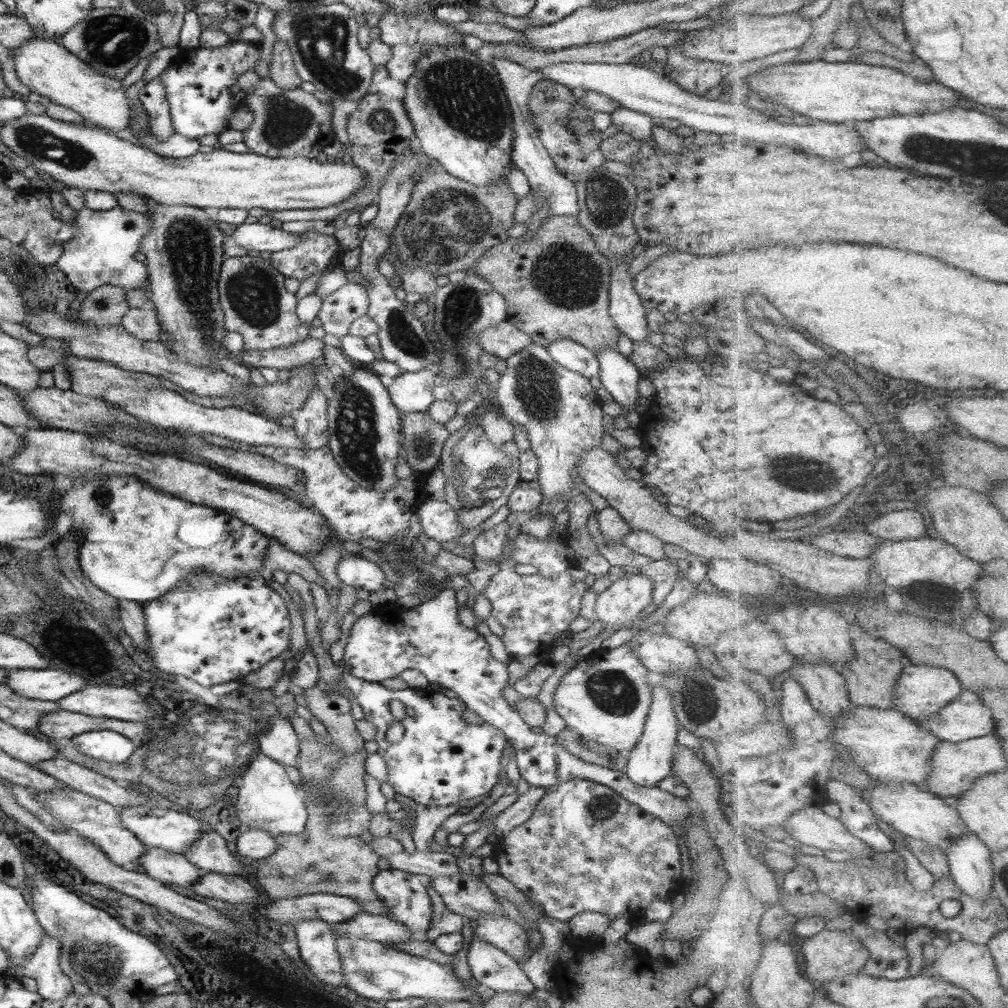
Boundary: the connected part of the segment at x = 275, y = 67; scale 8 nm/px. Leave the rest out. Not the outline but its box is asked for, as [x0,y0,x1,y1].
[269,38,303,90]

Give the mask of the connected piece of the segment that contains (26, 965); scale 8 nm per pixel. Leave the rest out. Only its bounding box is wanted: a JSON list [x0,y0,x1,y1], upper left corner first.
[19,933,73,1001]

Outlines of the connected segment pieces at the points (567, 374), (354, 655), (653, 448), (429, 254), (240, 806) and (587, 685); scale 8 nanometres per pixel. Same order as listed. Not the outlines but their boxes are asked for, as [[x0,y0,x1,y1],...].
[[496,343,606,501],[344,588,690,833],[636,353,878,535],[387,162,518,290],[235,751,308,836],[552,642,652,752]]

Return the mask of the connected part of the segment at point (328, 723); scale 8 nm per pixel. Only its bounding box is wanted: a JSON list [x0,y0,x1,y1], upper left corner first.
[304,685,364,756]

